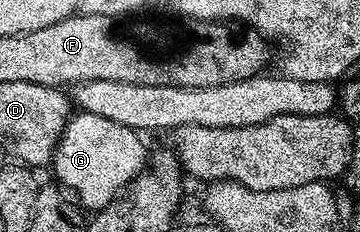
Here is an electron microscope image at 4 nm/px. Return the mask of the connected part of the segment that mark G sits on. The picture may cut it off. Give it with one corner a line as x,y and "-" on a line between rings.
79,111
71,115
58,137
52,161
53,179
67,193
73,196
74,192
73,199
83,209
108,207
120,190
129,186
147,167
148,155
141,139
143,137
135,129
120,126
120,122
108,122
108,118
100,118
100,114

